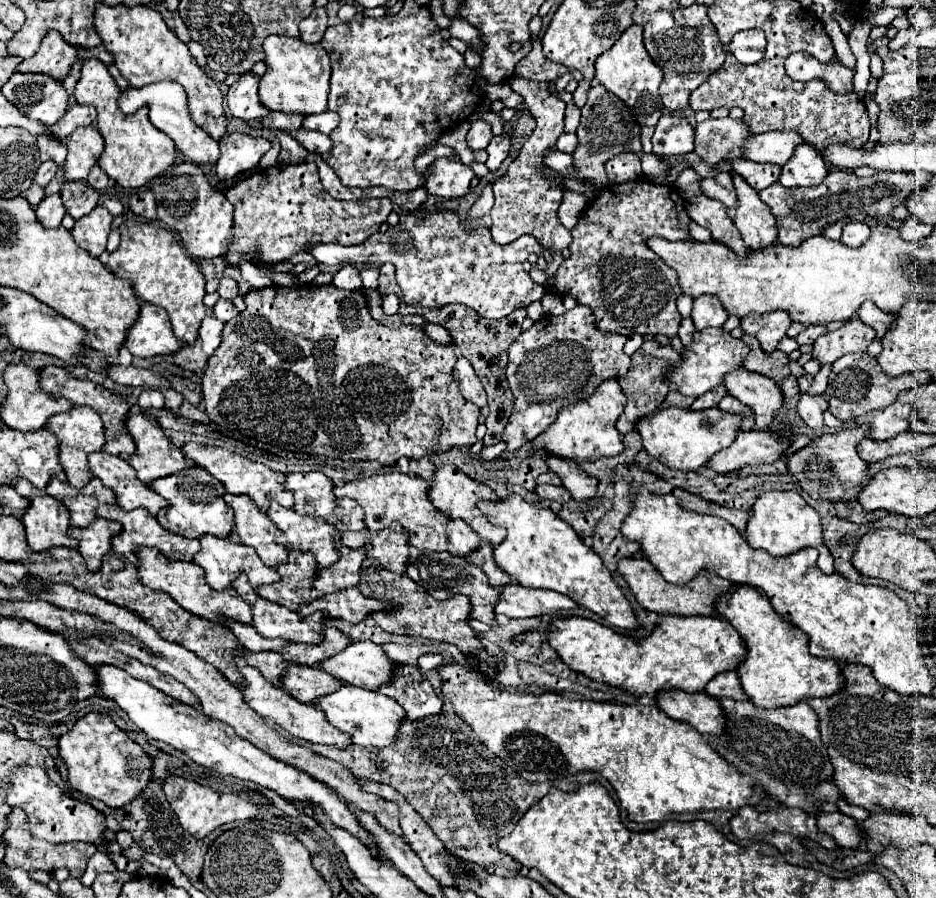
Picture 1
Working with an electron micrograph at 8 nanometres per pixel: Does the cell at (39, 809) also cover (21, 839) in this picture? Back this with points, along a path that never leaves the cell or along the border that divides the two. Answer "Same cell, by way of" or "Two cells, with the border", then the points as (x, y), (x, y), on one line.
Two cells, with the border (12, 807), (19, 807), (27, 814), (29, 832), (35, 838), (40, 838), (53, 844), (88, 842), (99, 848)

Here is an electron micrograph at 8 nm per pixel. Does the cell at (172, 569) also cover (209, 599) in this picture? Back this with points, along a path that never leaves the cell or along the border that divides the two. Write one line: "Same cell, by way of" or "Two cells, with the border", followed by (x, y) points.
Same cell, by way of (187, 588)

